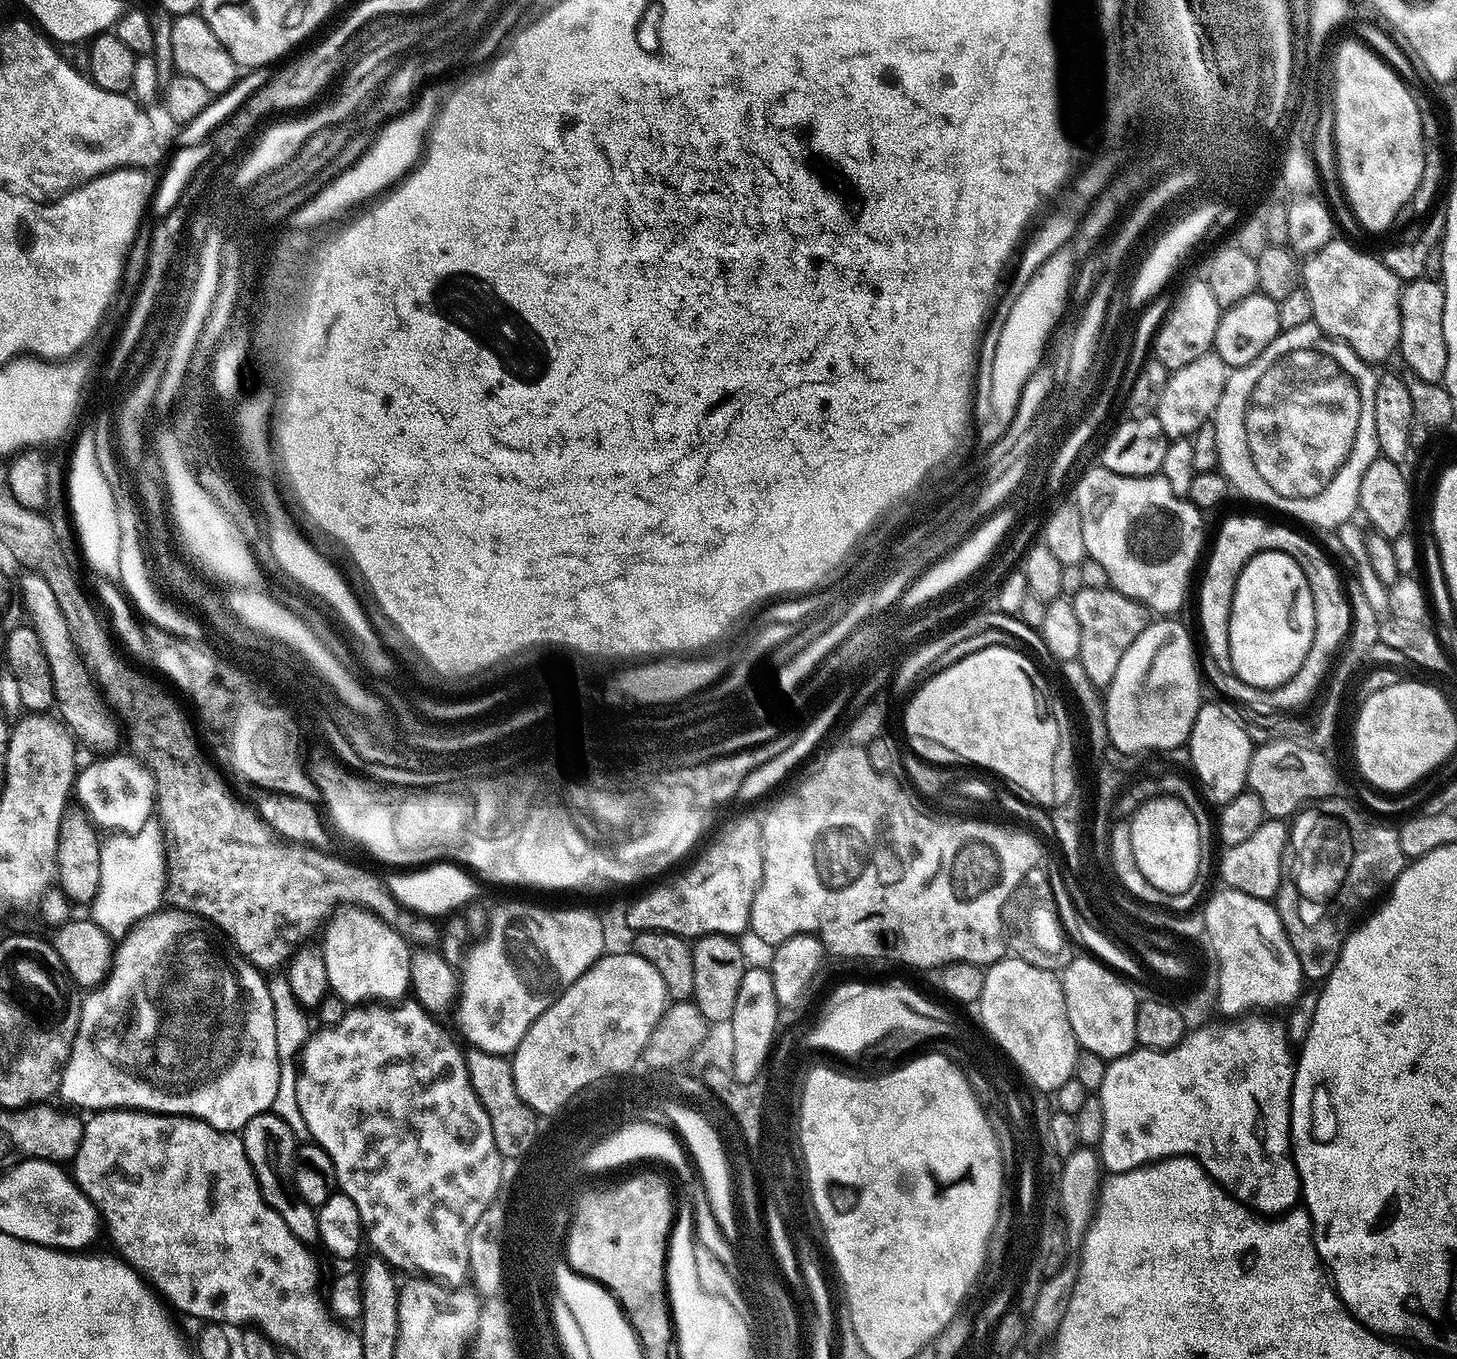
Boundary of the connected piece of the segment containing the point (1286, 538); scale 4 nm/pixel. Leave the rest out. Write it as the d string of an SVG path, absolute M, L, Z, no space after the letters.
M1228 516L1225 518L1224 521L1220 524L1220 529L1216 532L1216 541L1212 544L1212 553L1207 556L1206 559L1203 561L1202 564L1202 571L1199 573L1198 576L1198 584L1200 580L1200 593L1196 596L1196 616L1200 619L1200 636L1204 639L1204 648L1203 651L1206 653L1207 656L1214 660L1216 666L1225 667L1230 665L1230 638L1228 637L1228 623L1230 622L1230 610L1232 609L1232 603L1234 602L1234 586L1238 582L1238 574L1242 574L1242 570L1246 566L1246 562L1250 562L1250 558L1254 558L1256 553L1258 552L1285 552L1286 554L1290 554L1294 558L1294 562L1298 562L1298 566L1304 564L1304 568L1308 568L1308 575L1306 578L1308 579L1308 585L1310 586L1310 594L1314 598L1314 610L1317 608L1344 608L1344 602L1348 599L1348 595L1345 592L1345 581L1343 579L1340 580L1340 576L1336 573L1337 565L1333 563L1330 559L1328 552L1324 550L1320 546L1319 543L1315 539L1307 540L1306 537L1303 536L1300 532L1295 532L1292 528L1287 528L1284 524L1271 524L1268 520L1263 520L1260 516Z

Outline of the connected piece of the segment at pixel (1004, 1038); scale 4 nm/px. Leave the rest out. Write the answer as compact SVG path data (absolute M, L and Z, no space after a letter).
M1005 958L987 965L979 987L983 991L984 1019L987 1020L988 1028L999 1036L1000 1043L1019 1061L1021 1071L1029 1083L1038 1089L1050 1086L1055 1090L1062 1086L1062 1082L1073 1079L1078 1045L1074 1030L1070 1030L1070 1018L1066 1018L1066 998L1057 973L1030 966L1030 962Z

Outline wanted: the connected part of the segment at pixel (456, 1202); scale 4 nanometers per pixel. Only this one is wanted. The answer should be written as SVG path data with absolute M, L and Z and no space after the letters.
M412 998L403 1002L365 1002L349 1007L340 1022L321 1027L321 1032L313 1031L309 1035L298 1057L296 1094L298 1110L302 1112L302 1122L306 1122L311 1143L330 1154L337 1189L344 1192L354 1206L358 1206L358 1218L362 1218L367 1247L369 1244L371 1251L393 1269L401 1268L408 1272L404 1274L423 1274L448 1286L460 1286L469 1279L467 1236L482 1212L499 1197L496 1195L500 1192L506 1160L500 1155L498 1146L494 1146L490 1118L486 1118L486 1110L482 1110L482 1102L478 1102L478 1094L474 1094L474 1086L470 1086L465 1053L460 1053L451 1034L436 1020L439 1019Z

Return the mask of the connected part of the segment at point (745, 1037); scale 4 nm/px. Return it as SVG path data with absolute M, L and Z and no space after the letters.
M745 967L742 982L738 986L738 998L734 998L731 1028L732 1080L740 1085L751 1085L761 1079L765 1071L764 1052L768 1052L768 1036L772 1036L772 1016L776 1016L776 1004L772 1004L772 986L768 984L767 967Z

